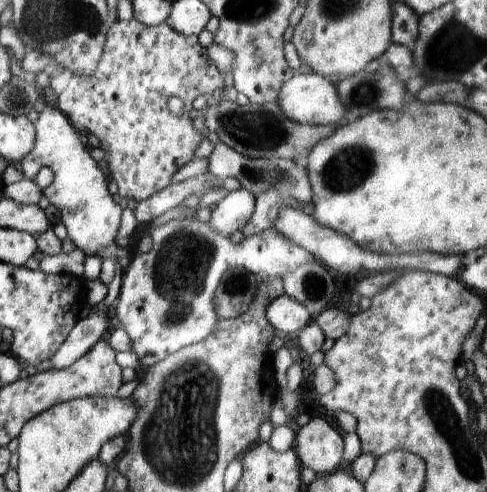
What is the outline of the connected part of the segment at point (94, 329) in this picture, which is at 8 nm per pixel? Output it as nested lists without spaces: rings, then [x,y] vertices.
[[[102,307],[96,314],[88,315],[70,329],[66,340],[60,345],[54,356],[51,356],[50,369],[63,369],[70,367],[80,357],[83,357],[99,342],[100,336],[108,326],[106,307]]]

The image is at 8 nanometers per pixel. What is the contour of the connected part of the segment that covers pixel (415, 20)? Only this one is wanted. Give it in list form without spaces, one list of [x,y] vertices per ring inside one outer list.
[[[392,2],[392,40],[410,50],[418,34],[419,16],[404,3]]]

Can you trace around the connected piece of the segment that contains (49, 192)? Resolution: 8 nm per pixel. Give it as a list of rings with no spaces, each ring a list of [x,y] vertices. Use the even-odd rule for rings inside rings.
[[[50,106],[44,107],[34,124],[36,126],[35,146],[32,152],[21,160],[22,173],[25,178],[33,181],[44,166],[54,171],[53,184],[42,189],[42,192],[49,202],[58,209],[59,218],[62,224],[66,226],[67,236],[70,237],[76,249],[81,250],[86,256],[95,256],[98,250],[102,250],[102,248],[116,242],[116,235],[118,234],[118,228],[120,228],[120,216],[123,210],[114,199],[115,192],[112,184],[106,178],[106,171],[101,170],[97,162],[92,159],[90,155],[92,144],[84,140],[60,109]]]

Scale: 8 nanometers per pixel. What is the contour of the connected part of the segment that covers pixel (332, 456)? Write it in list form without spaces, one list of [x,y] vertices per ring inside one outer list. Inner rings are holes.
[[[312,417],[295,434],[292,448],[299,454],[305,467],[316,474],[327,475],[330,470],[337,470],[344,454],[344,442],[336,428],[318,417]]]

